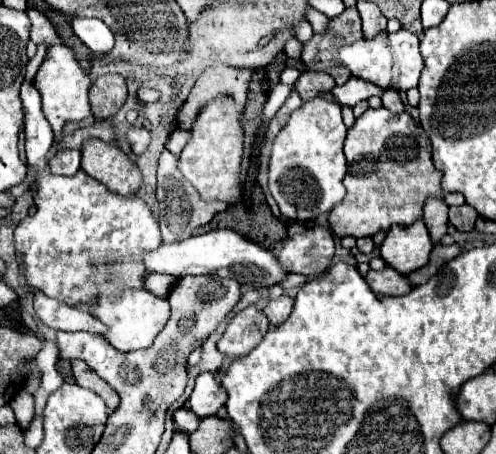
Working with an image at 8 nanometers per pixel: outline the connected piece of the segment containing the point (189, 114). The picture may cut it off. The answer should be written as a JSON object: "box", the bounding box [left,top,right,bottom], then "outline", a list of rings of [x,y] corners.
{"box":[177,67,253,129],"outline":[[[211,67],[195,83],[193,91],[187,97],[187,103],[181,107],[177,121],[181,129],[191,129],[199,111],[203,111],[211,101],[225,95],[231,97],[239,107],[245,105],[247,87],[251,81],[253,69],[233,69],[233,67]]]}

